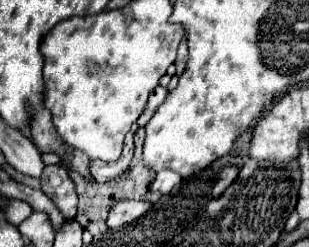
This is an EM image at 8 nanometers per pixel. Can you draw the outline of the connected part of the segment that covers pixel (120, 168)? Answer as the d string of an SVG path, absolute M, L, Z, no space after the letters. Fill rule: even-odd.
M128 133L126 135L126 143L124 143L124 151L120 155L120 159L112 161L112 163L104 163L104 161L90 161L90 167L92 167L92 177L98 181L98 183L106 183L106 181L112 181L114 177L118 177L120 173L124 173L132 161L132 155L134 155L134 141L132 141L134 133Z

